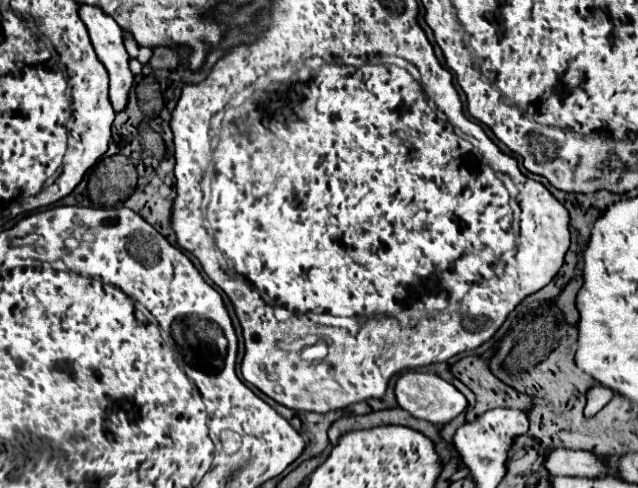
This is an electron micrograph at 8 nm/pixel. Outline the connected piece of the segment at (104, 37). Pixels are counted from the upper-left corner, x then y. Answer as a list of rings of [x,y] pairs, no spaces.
[[[80,5],[78,15],[80,15],[82,23],[86,25],[86,29],[90,33],[90,39],[92,39],[92,45],[96,49],[98,59],[104,63],[104,67],[110,75],[110,101],[112,101],[112,107],[114,107],[114,111],[122,111],[128,103],[128,91],[130,91],[132,81],[134,81],[134,75],[128,69],[128,59],[130,57],[128,57],[128,53],[124,49],[124,43],[122,43],[122,29],[112,17],[108,17],[106,13],[100,11],[100,7],[94,7],[94,5]]]

